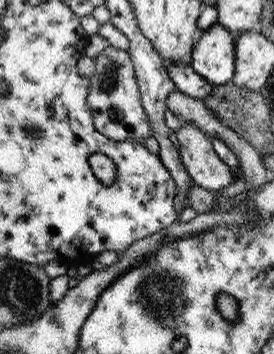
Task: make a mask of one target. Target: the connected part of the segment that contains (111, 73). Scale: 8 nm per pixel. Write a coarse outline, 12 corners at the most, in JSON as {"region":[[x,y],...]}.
{"region":[[109,45],[88,97],[96,129],[144,145],[153,126],[135,63]]}

